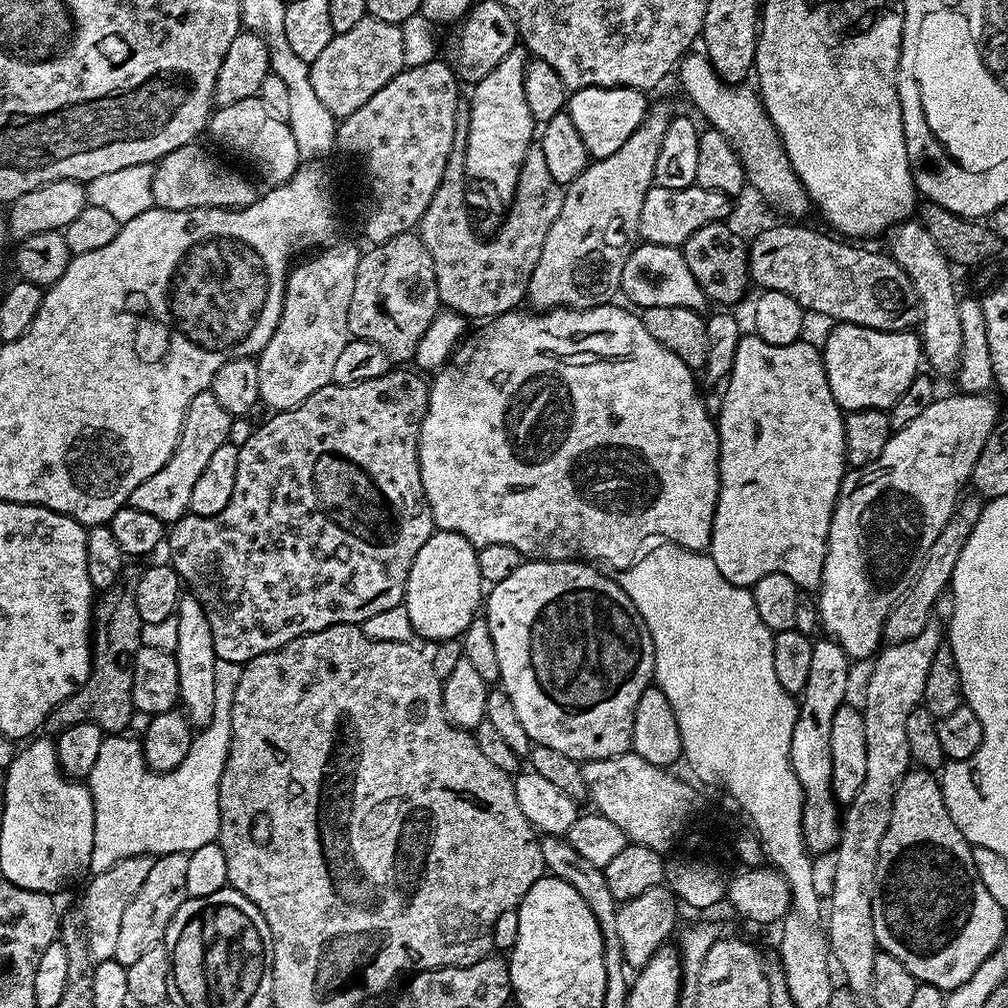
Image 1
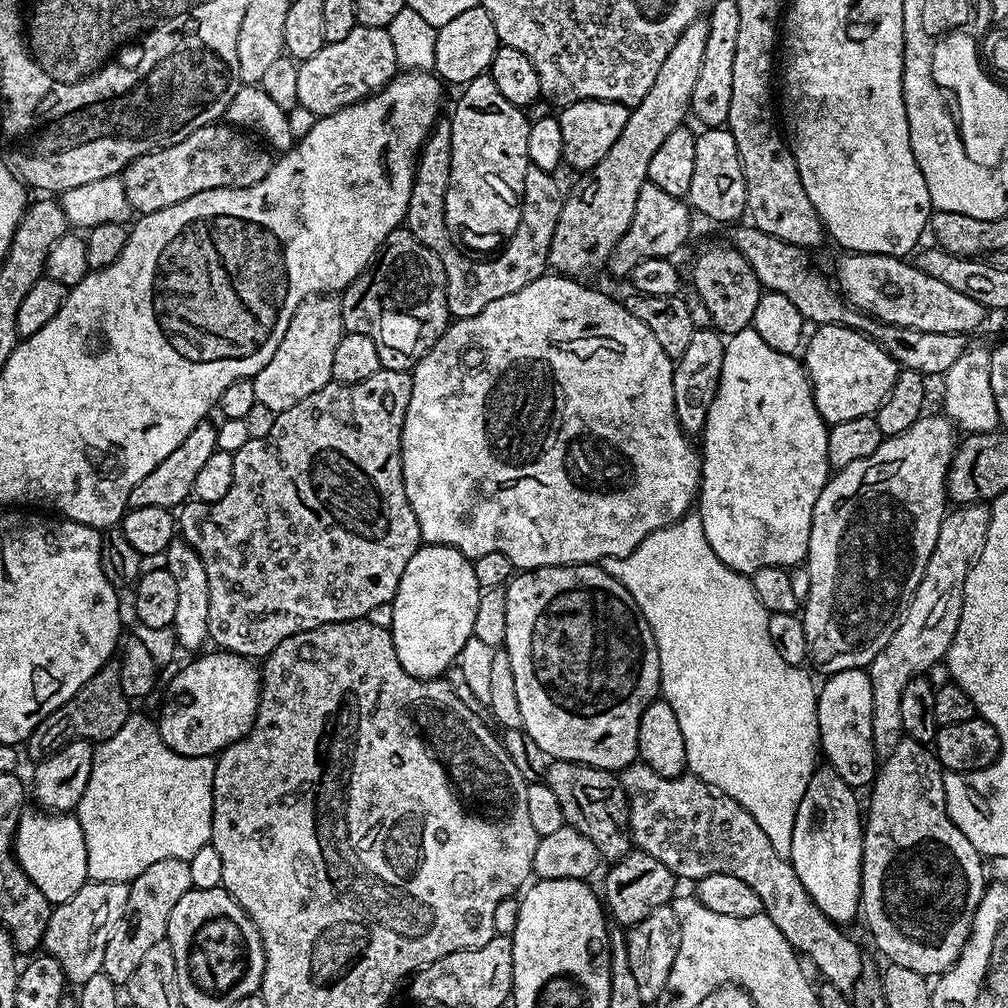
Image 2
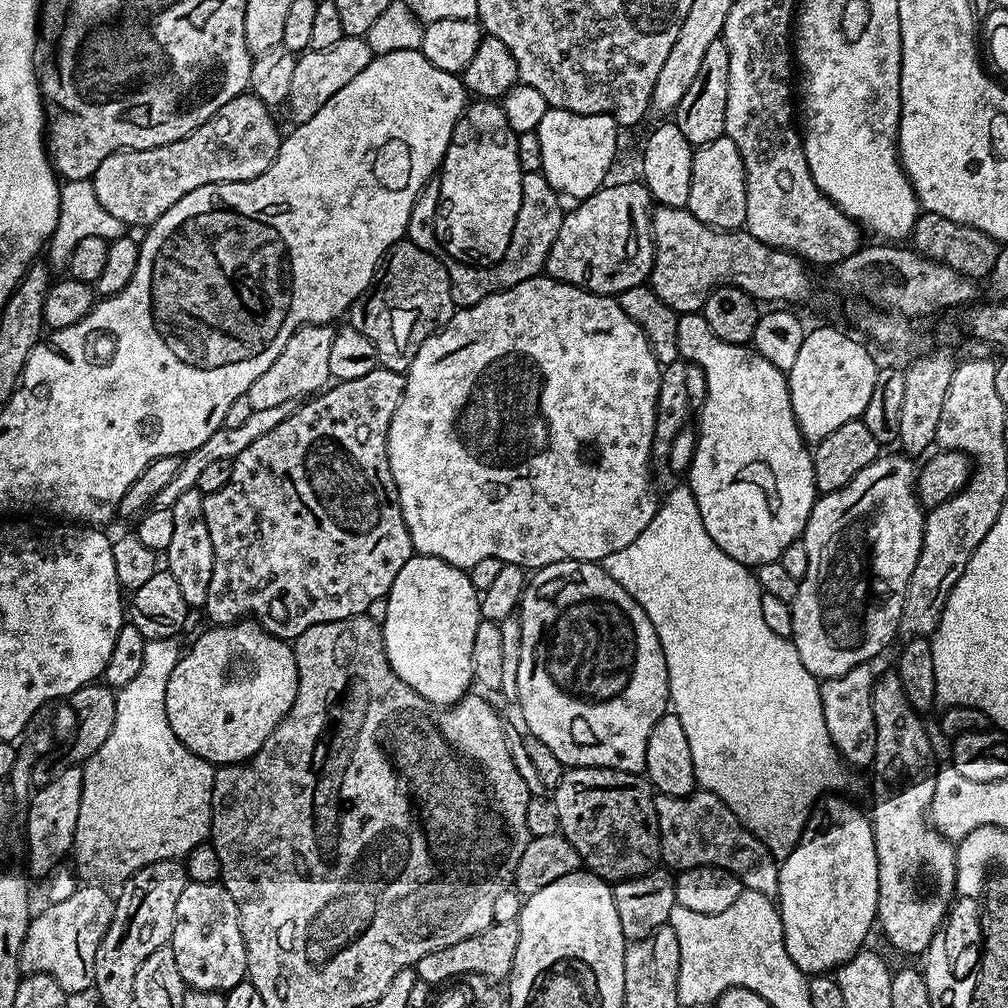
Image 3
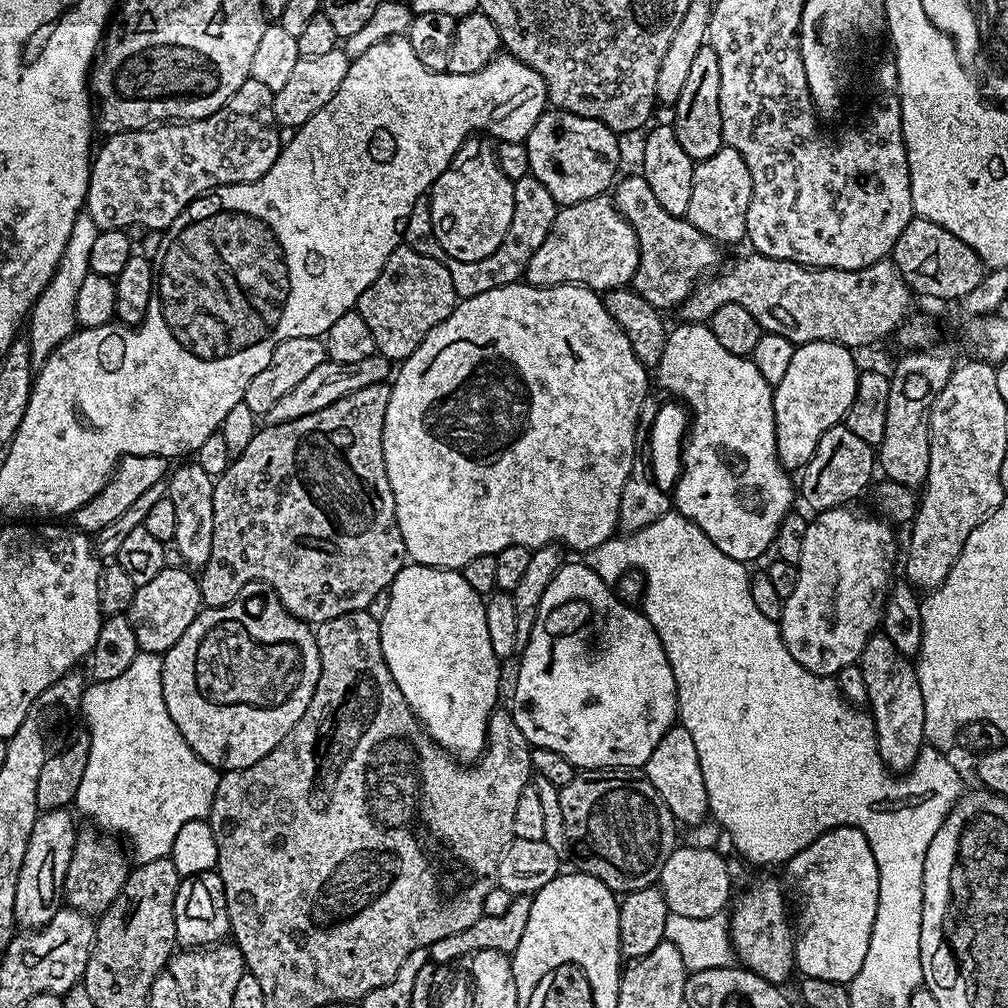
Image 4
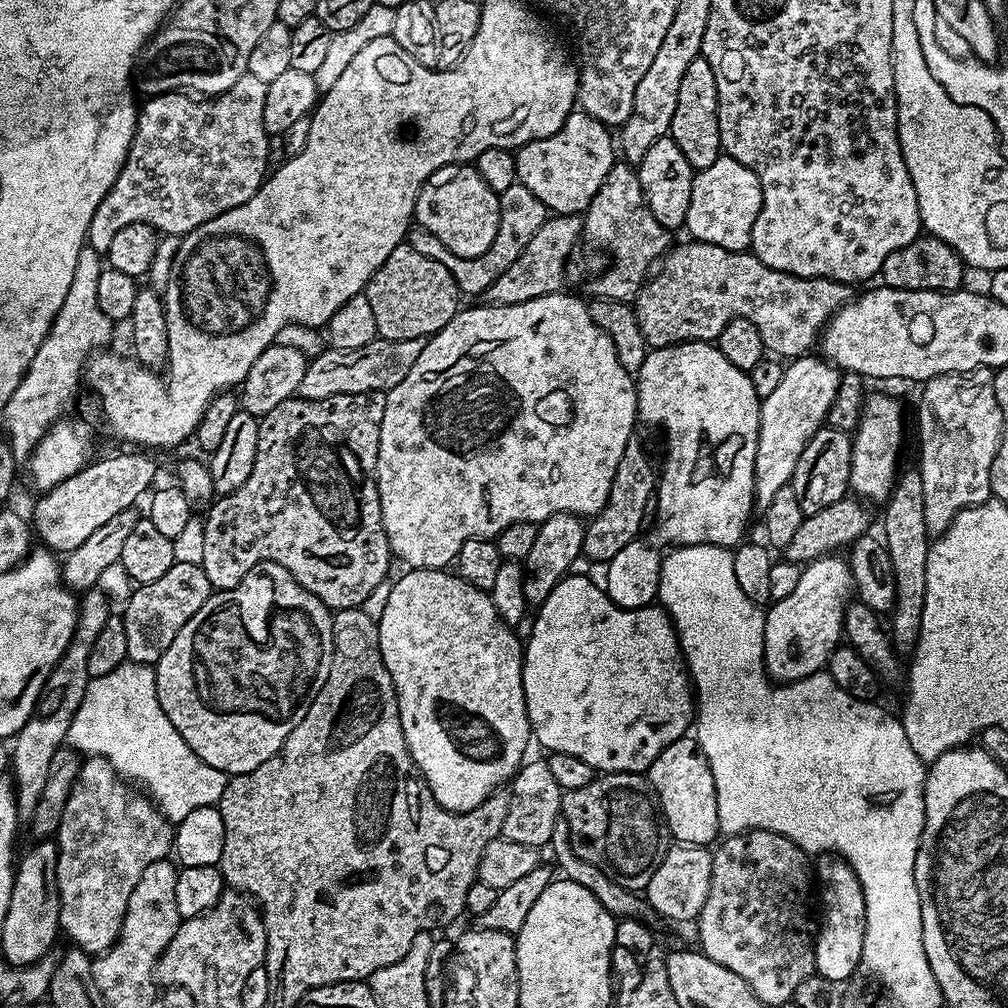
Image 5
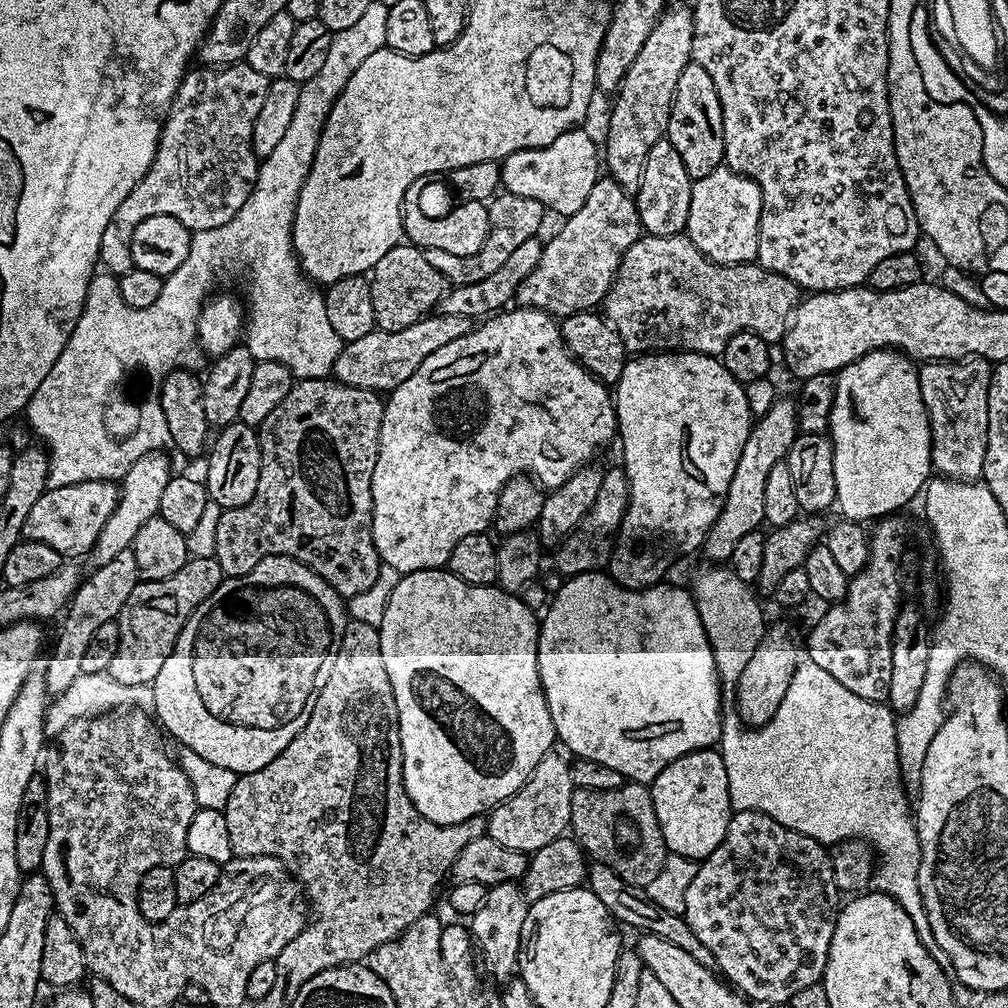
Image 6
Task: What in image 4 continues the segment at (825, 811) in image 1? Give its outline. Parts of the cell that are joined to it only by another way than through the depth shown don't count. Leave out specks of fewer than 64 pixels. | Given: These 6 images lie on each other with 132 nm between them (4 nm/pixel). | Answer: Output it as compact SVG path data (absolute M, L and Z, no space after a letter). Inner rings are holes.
M831 828L786 865L788 880L800 899L800 928L795 933L796 966L801 977L851 984L866 962L878 910L878 862L857 828Z

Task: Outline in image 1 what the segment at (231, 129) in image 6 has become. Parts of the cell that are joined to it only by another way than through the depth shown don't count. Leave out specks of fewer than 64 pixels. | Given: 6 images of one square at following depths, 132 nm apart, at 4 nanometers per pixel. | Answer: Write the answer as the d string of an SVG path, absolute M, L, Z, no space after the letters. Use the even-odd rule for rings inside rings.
M193 142L166 154L152 173L152 203L158 208L190 210L191 208L227 208L235 210L250 206L258 189L236 168L223 164L212 152Z

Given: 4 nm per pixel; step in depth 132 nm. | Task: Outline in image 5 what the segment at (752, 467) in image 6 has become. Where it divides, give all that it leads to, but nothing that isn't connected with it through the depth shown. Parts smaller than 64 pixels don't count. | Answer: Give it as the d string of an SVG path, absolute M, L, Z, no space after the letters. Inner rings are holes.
M812 355L795 357L785 367L782 382L760 401L758 450L754 454L754 504L757 509L770 506L778 490L791 485L798 458L802 458L802 450L806 450L816 431L825 427L830 402L834 402L834 394L838 391L841 369L819 355Z

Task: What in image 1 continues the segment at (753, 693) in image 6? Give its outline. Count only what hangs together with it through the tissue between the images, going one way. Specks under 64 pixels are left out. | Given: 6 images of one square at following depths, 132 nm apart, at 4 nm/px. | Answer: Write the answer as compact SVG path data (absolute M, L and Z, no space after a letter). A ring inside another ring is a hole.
M975 392L955 395L941 395L921 416L914 418L910 426L893 432L886 442L886 450L882 450L874 462L845 471L828 531L828 549L818 589L818 611L819 627L825 628L828 631L825 633L842 646L853 661L867 661L877 655L884 640L886 618L916 581L918 570L930 554L930 546L934 546L934 538L942 534L956 511L962 496L960 491L971 481L974 462L978 462L986 438L990 438L1001 419L1002 413L996 409L991 395Z

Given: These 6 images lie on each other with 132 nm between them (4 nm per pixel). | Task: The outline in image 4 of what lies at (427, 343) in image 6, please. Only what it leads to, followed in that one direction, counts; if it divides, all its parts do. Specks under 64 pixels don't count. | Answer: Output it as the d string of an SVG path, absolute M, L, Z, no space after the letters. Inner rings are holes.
M374 355L361 358L358 362L334 362L325 359L307 378L302 378L294 390L289 390L268 412L263 413L265 425L294 422L294 418L306 418L306 414L314 414L314 410L326 410L330 402L338 402L346 394L354 394L354 390L366 390L366 386L385 383L390 376L390 362L385 356ZM389 368L389 372L388 372ZM388 376L388 377L387 377Z

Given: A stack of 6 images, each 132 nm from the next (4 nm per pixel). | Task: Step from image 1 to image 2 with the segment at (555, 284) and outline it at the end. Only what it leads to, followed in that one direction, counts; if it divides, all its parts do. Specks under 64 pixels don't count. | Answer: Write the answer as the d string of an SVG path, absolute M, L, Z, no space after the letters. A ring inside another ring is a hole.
M698 18L682 32L678 42L674 42L674 50L666 54L658 75L646 90L646 98L629 111L626 118L626 126L622 126L622 134L614 141L614 146L606 150L606 158L598 162L583 177L580 184L580 196L565 195L562 214L558 214L558 226L554 226L554 238L550 242L550 254L548 266L553 273L573 278L588 278L584 276L596 276L605 271L606 265L618 242L626 234L630 222L634 218L634 206L638 206L638 194L642 186L648 183L648 171L650 170L650 158L666 142L669 134L674 134L689 119L692 107L692 95L694 85L698 83L698 70L702 70L702 57L706 55L706 34L708 33L707 19Z

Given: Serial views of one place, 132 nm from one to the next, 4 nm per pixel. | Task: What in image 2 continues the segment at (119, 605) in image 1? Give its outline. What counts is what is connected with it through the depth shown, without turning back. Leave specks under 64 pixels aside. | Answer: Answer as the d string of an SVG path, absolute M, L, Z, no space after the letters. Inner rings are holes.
M119 663L103 664L98 670L98 674L94 674L94 678L90 678L90 682L82 685L78 694L74 694L74 698L70 698L62 706L58 706L58 710L51 712L45 720L38 722L38 726L26 741L29 758L32 759L32 762L45 760L50 754L58 754L58 750L62 750L62 746L75 740L99 742L114 738L114 734L118 734L118 730L122 730L122 726L130 714L128 707L130 707L130 701L128 695L122 690Z

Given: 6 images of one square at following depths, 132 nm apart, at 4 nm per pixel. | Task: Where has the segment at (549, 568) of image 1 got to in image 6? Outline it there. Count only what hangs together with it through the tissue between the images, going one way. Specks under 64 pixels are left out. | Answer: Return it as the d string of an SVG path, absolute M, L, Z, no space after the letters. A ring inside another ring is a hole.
M604 570L569 576L563 583L564 585L554 592L543 613L538 638L538 674L542 690L546 694L546 702L550 706L550 718L554 718L557 741L570 746L573 757L590 762L602 762L602 766L618 770L618 774L622 774L625 781L645 786L651 785L652 780L658 778L658 774L662 774L666 766L670 766L670 762L691 752L713 747L719 741L722 731L721 673L718 671L718 657L713 652L706 630L702 626L695 595L689 589L687 592L676 584L668 584L669 582L654 584L651 588L623 588Z

